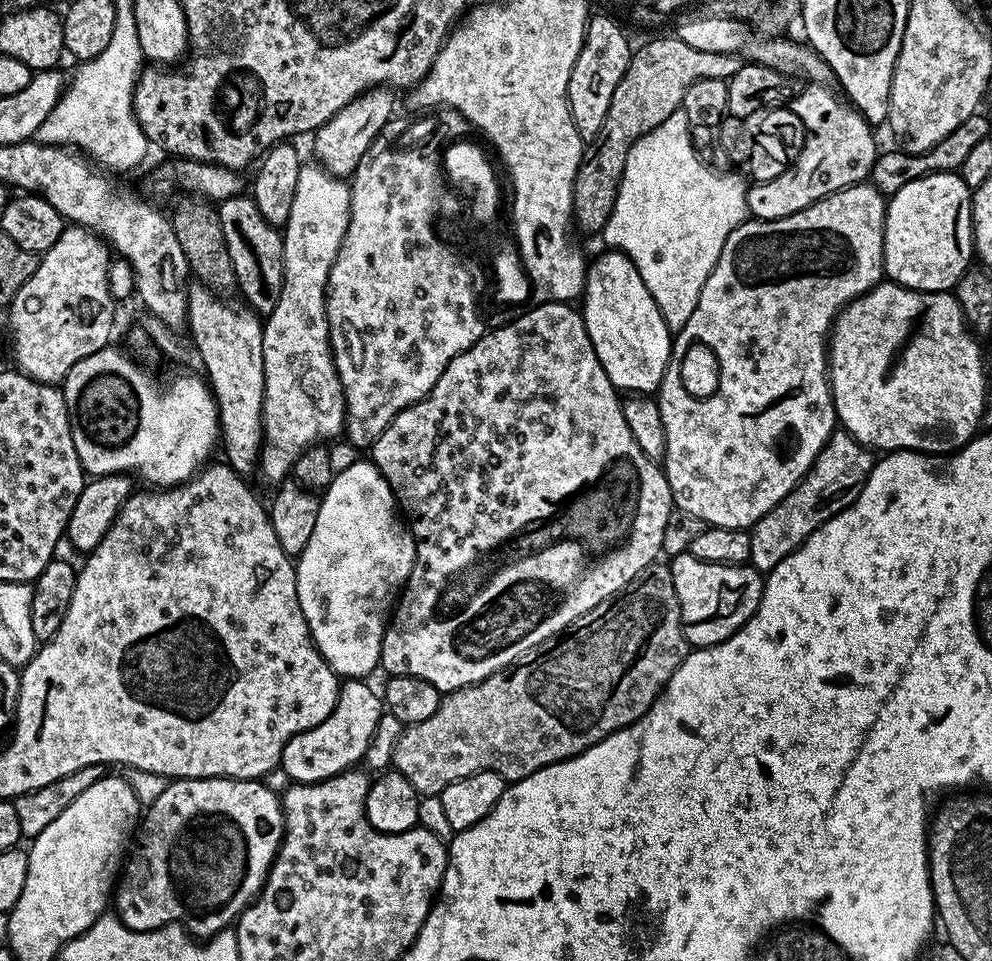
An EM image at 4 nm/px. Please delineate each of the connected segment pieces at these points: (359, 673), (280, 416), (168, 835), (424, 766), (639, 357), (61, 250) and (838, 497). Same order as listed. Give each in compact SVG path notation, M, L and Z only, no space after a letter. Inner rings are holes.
M362 458L354 462L354 466L346 466L346 470L333 475L330 486L324 489L320 496L320 509L318 510L318 522L314 525L314 534L310 534L310 542L306 542L306 550L295 561L296 565L296 589L298 590L298 602L302 606L302 614L306 618L306 626L312 635L312 641L322 654L322 658L333 670L337 677L350 680L364 680L372 671L380 668L380 651L382 650L382 638L386 627L386 617L393 611L394 601L399 597L404 583L410 578L410 570L414 566L416 557L416 539L412 537L412 530L398 515L398 505L386 478L378 471L371 459Z
M311 163L300 169L294 206L290 206L290 218L282 229L282 298L278 298L278 306L263 321L266 390L262 402L264 442L260 445L258 472L272 486L279 485L291 473L294 462L307 448L331 441L344 430L344 391L328 337L326 294L330 266L334 266L338 246L342 246L350 222L352 190L341 177L330 175L319 163Z
M215 776L205 780L177 780L165 783L162 794L154 798L154 802L147 805L138 831L134 836L134 847L122 865L118 876L118 883L114 888L114 912L120 917L121 922L135 932L149 932L155 928L163 928L166 924L178 924L196 938L211 938L217 932L223 932L229 926L235 925L244 913L244 909L260 895L268 871L276 857L276 852L284 841L284 806L279 795L276 796L260 780L230 780L227 776Z
M663 562L651 564L646 566L646 570L638 573L622 591L615 592L610 598L598 602L598 606L594 606L594 610L579 616L569 628L552 636L546 642L534 646L526 654L518 657L510 666L503 668L501 672L490 674L477 684L471 684L447 693L441 699L438 710L434 710L434 714L430 714L430 718L426 718L426 722L409 724L401 731L404 733L397 738L396 745L392 748L391 767L399 772L402 778L406 778L406 782L410 782L410 786L414 786L414 790L421 797L432 796L432 798L436 798L439 797L442 790L446 790L446 786L450 786L450 782L454 782L458 778L466 778L470 774L493 772L506 782L515 782L551 764L557 764L563 760L573 760L590 746L602 742L607 736L618 730L630 727L635 720L646 715L650 706L660 695L660 691L670 682L674 670L678 670L680 663L688 657L689 651L690 645L687 638L684 637L678 594L674 590L671 567Z
M604 251L608 252L602 253L596 261L593 259L589 263L584 283L582 315L586 330L590 334L590 342L598 354L598 362L602 362L602 370L606 370L606 378L610 378L617 390L624 394L655 393L668 369L668 359L672 357L673 333L668 331L650 290L646 290L646 282L642 282L638 266L634 266L632 259L624 252Z
M79 226L65 227L64 233L50 246L48 252L40 256L38 270L18 290L7 309L8 324L12 327L12 352L16 355L15 367L24 375L43 384L59 385L64 375L82 358L94 354L98 350L109 347L112 336L112 315L117 305L110 294L108 285L108 266L110 248L95 232Z
M843 430L833 432L832 437L822 446L818 458L810 466L807 474L796 483L794 490L774 506L750 529L750 564L757 572L771 572L782 558L786 558L803 542L822 522L834 518L844 508L850 507L858 498L862 486L868 481L874 463L873 449L858 443Z

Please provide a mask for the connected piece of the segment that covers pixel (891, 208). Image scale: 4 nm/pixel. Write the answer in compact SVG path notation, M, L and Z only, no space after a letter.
M932 172L928 176L918 178L914 182L906 182L906 186L902 186L902 190L898 190L894 195L887 201L884 209L884 275L891 283L901 284L903 288L912 288L916 292L946 292L955 289L958 278L962 278L962 274L970 267L974 260L974 249L972 246L972 194L973 189L966 186L966 182L954 172Z

